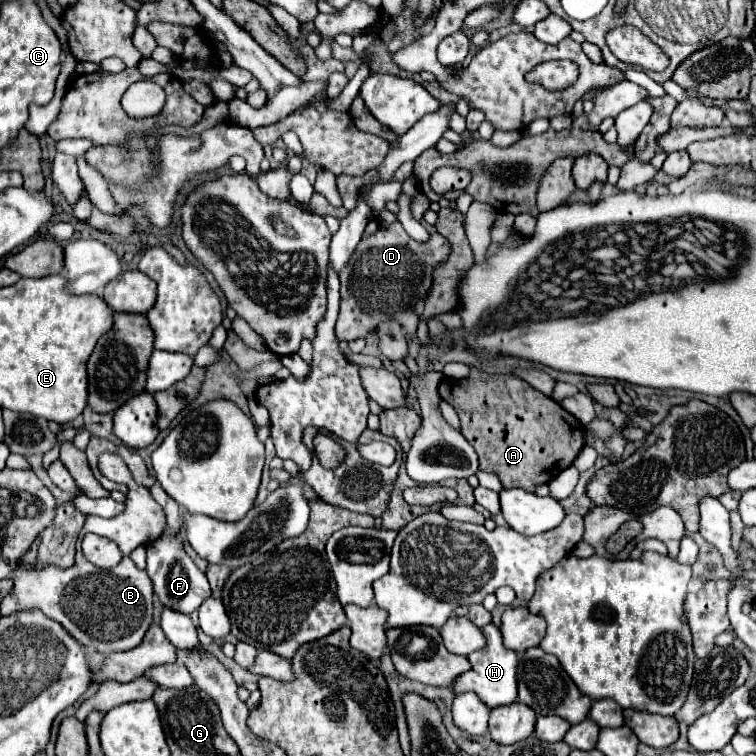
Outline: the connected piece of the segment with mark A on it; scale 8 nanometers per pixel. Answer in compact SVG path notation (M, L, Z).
M471 368L469 378L445 378L437 390L457 410L461 432L479 454L479 468L497 474L503 488L521 486L533 492L537 486L549 484L573 464L585 446L585 426L553 398L517 376L491 376Z

